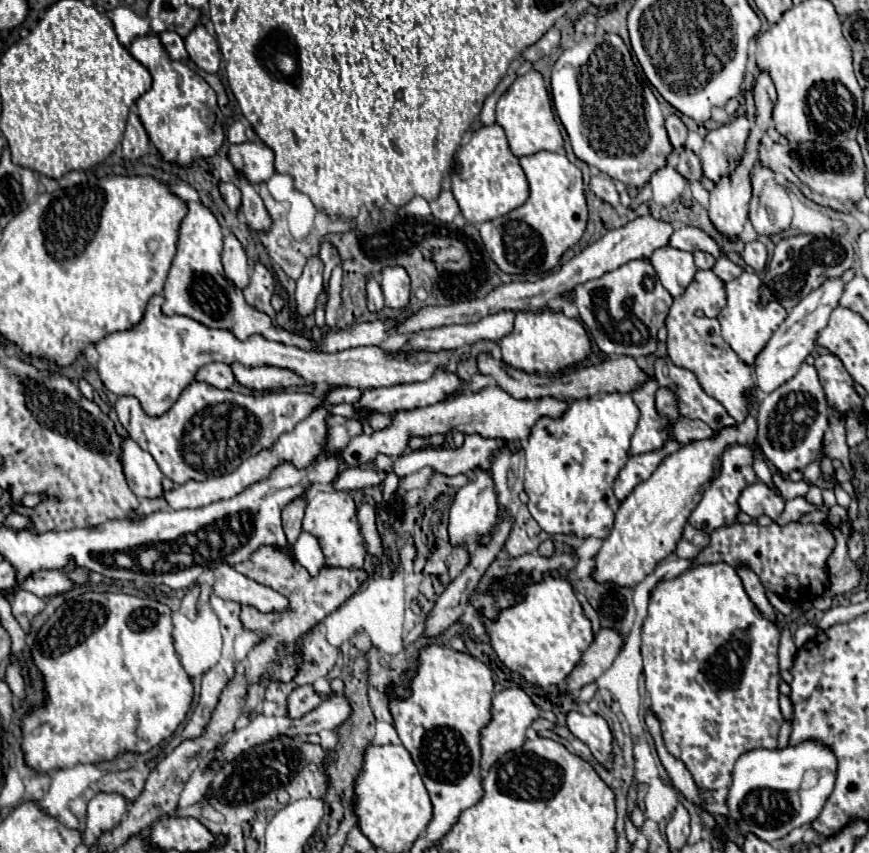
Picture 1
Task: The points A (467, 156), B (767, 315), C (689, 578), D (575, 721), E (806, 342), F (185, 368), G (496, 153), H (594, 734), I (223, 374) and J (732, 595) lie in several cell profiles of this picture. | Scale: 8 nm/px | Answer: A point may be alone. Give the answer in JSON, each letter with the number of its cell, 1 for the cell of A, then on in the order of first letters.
{"A":1,"B":2,"C":3,"D":4,"E":5,"F":6,"G":1,"H":4,"I":7,"J":3}

